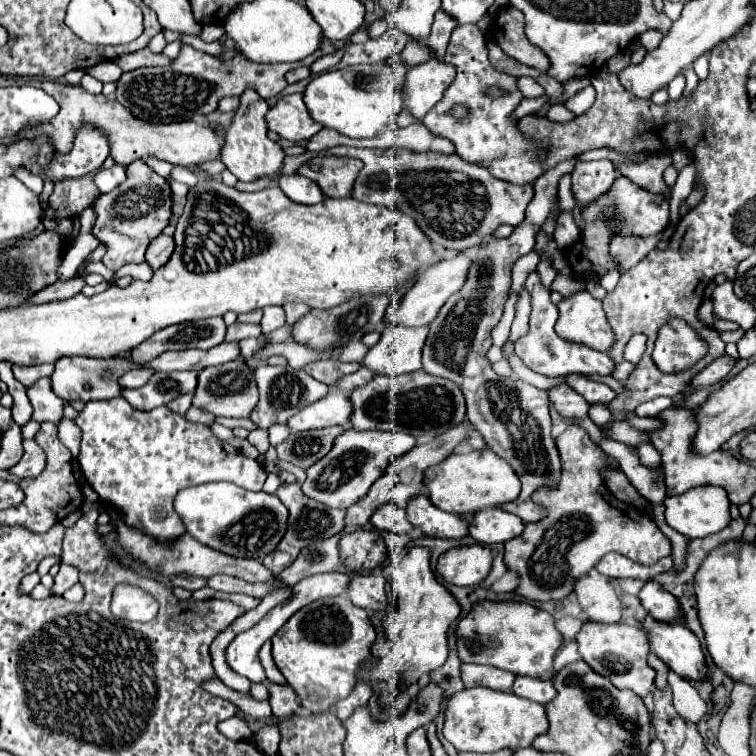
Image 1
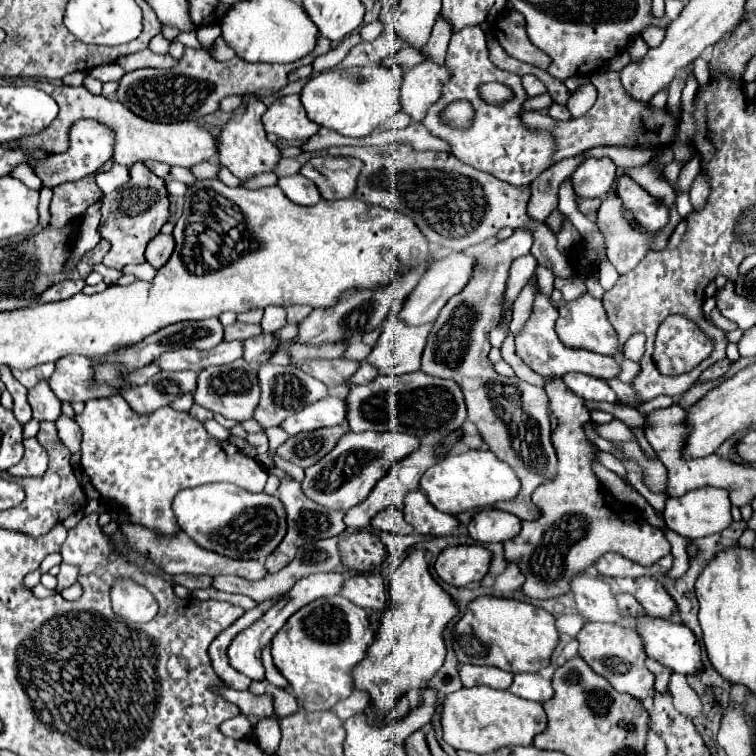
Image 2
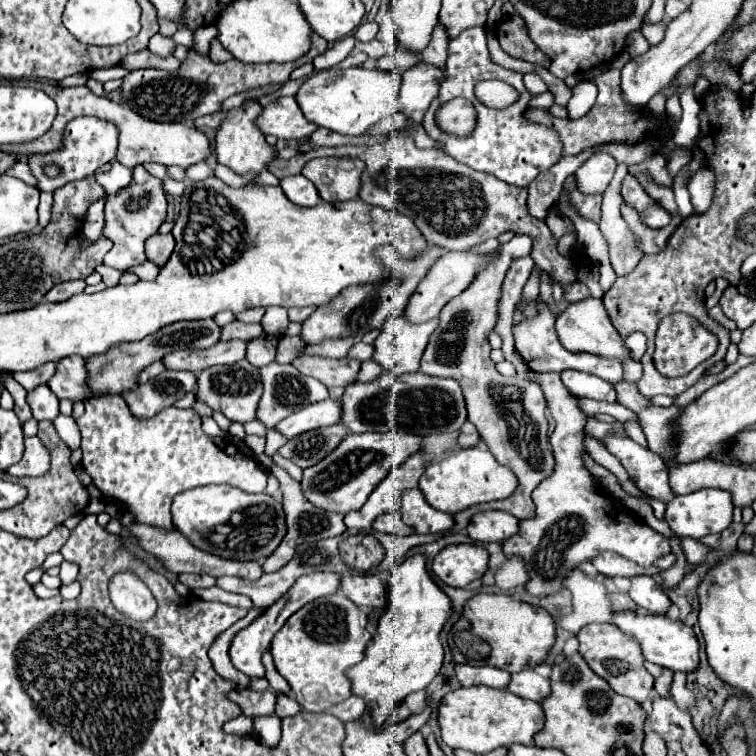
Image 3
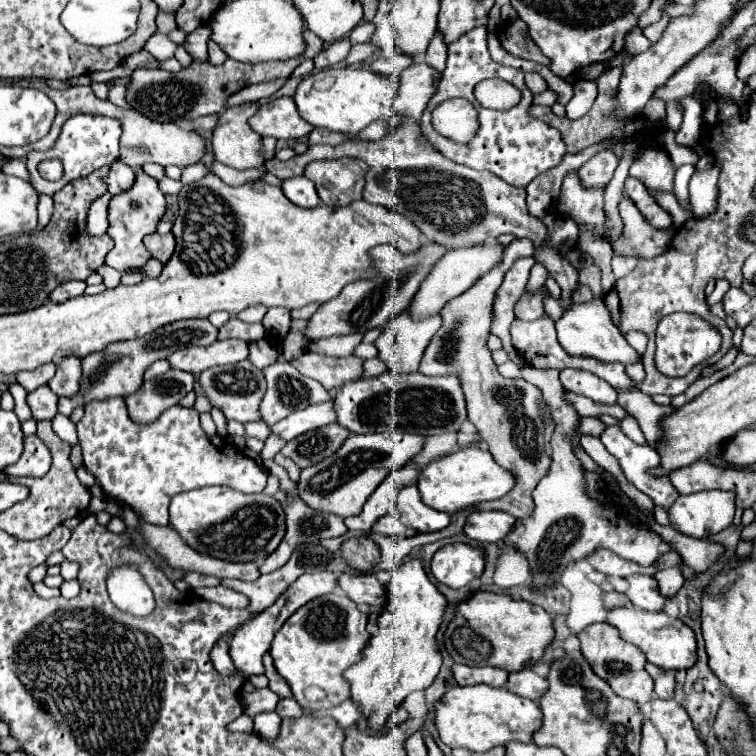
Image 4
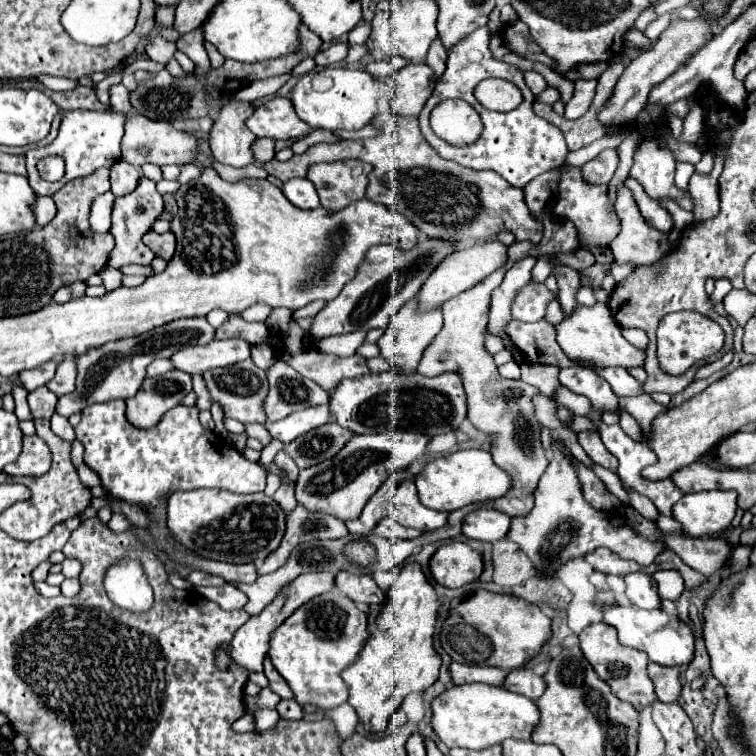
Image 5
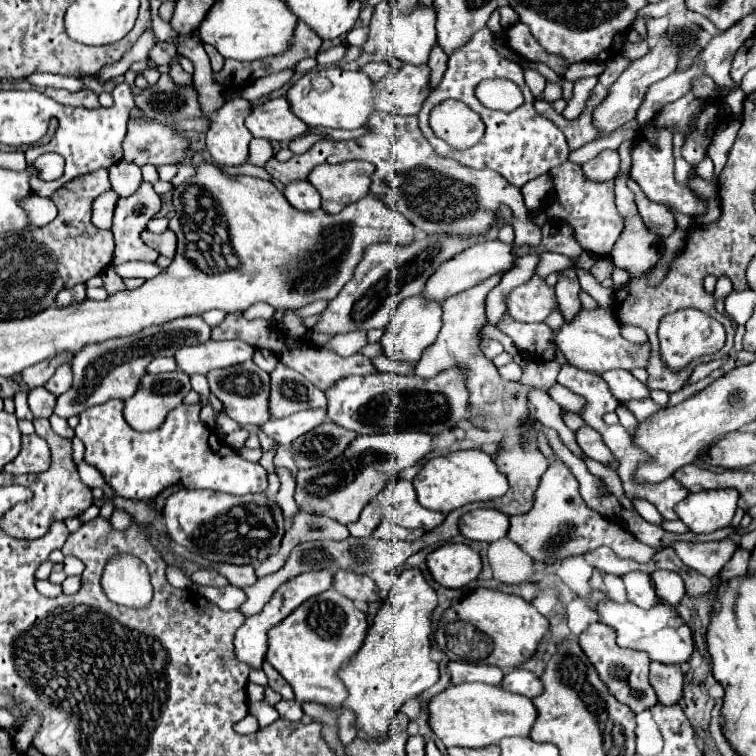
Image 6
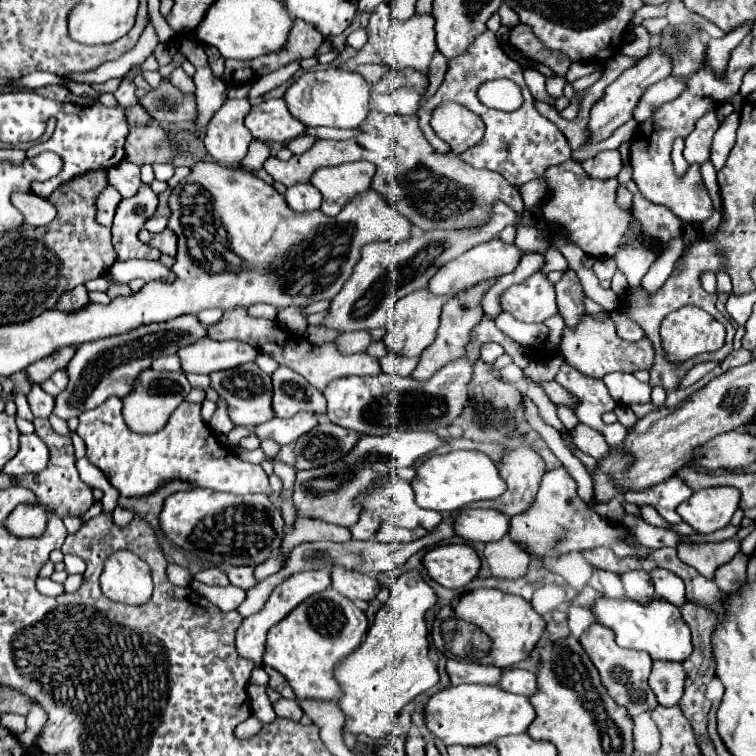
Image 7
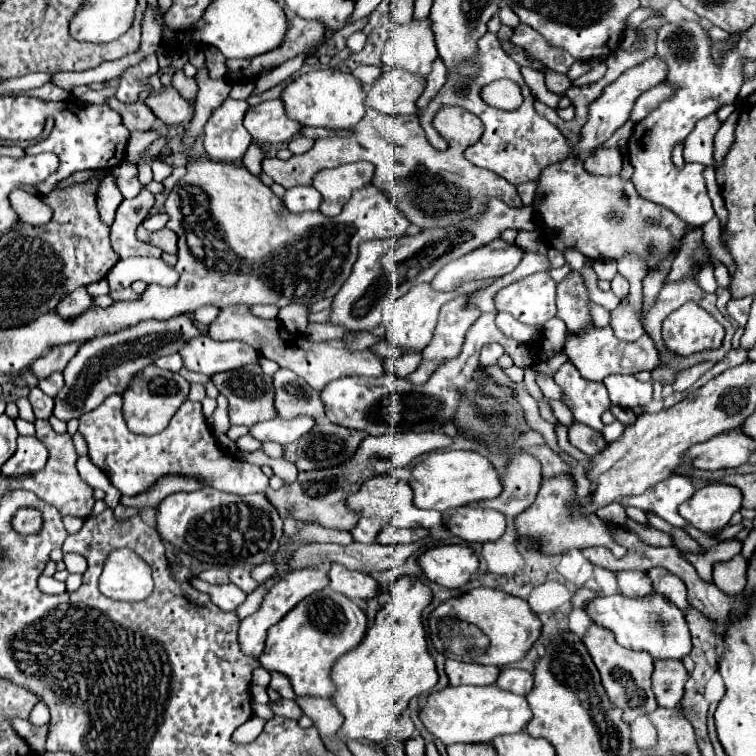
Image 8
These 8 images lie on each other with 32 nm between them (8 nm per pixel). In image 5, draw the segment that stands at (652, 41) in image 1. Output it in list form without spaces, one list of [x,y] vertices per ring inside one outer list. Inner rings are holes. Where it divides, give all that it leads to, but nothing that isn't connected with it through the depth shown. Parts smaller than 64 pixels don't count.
[[[670,15],[660,16],[651,22],[645,29],[644,35],[651,41],[657,40],[662,32],[670,25]]]

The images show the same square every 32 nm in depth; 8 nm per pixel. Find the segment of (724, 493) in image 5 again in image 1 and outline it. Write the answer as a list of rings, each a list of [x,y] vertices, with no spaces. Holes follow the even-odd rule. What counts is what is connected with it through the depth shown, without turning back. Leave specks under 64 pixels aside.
[[[702,486],[702,488],[692,488],[680,496],[670,496],[664,502],[666,506],[666,522],[686,538],[702,538],[708,534],[716,534],[724,530],[730,524],[730,500],[724,488],[716,486]]]

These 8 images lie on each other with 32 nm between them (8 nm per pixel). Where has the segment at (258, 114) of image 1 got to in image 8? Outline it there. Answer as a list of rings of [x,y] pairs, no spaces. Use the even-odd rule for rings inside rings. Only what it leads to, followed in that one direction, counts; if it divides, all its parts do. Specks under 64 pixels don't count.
[[[226,98],[204,126],[204,146],[212,160],[238,160],[250,146],[250,134],[242,126],[248,110],[246,100]]]

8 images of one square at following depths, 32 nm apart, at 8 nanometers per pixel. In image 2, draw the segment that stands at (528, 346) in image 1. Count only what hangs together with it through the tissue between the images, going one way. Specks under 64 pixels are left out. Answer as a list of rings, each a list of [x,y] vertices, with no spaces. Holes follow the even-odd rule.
[[[540,292],[534,298],[534,308],[532,308],[532,316],[528,318],[528,322],[524,324],[524,330],[520,330],[516,334],[516,354],[536,372],[542,376],[562,376],[566,372],[584,372],[602,380],[612,380],[618,378],[620,374],[620,364],[616,358],[610,356],[602,356],[596,352],[588,352],[588,350],[572,350],[566,348],[556,332],[554,332],[554,322],[558,318],[558,310],[552,306],[550,298],[542,296]]]

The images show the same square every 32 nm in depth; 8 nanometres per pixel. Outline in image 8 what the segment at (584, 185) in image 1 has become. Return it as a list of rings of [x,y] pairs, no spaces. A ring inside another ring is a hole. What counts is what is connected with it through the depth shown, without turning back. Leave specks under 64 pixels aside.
[[[600,148],[584,160],[584,168],[596,176],[612,176],[622,170],[622,154],[618,148]]]

